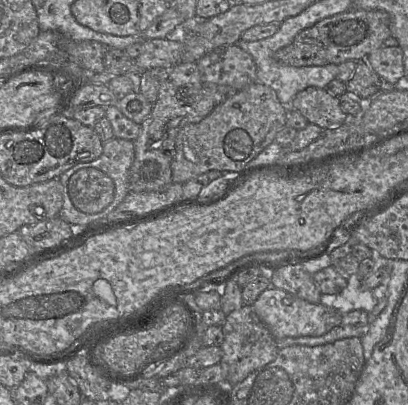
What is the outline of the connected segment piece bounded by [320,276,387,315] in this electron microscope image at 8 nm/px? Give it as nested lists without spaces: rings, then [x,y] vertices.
[[[351,276],[341,293],[321,294],[320,303],[337,310],[342,315],[354,310],[370,313],[382,298],[387,298],[387,286],[381,284],[374,290],[365,289],[358,276]]]

